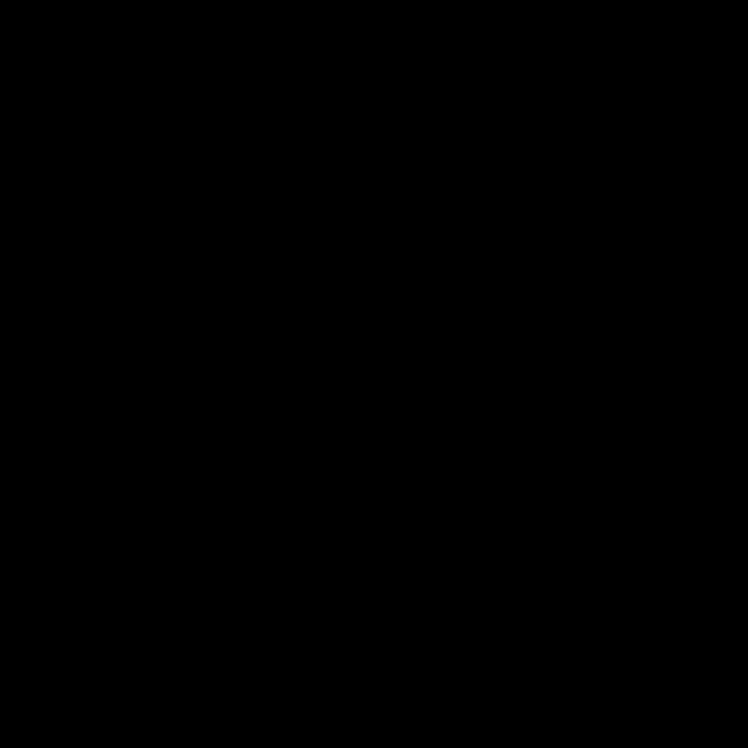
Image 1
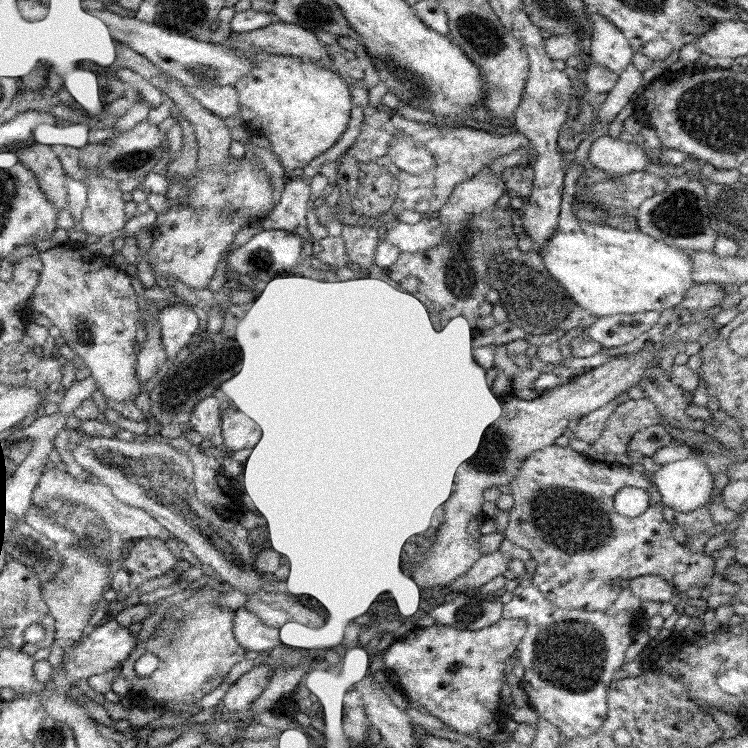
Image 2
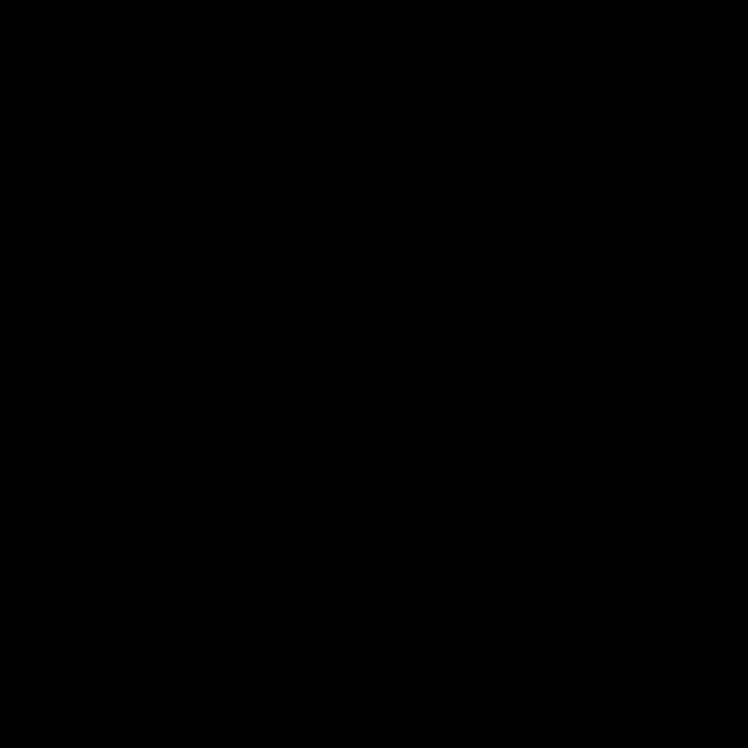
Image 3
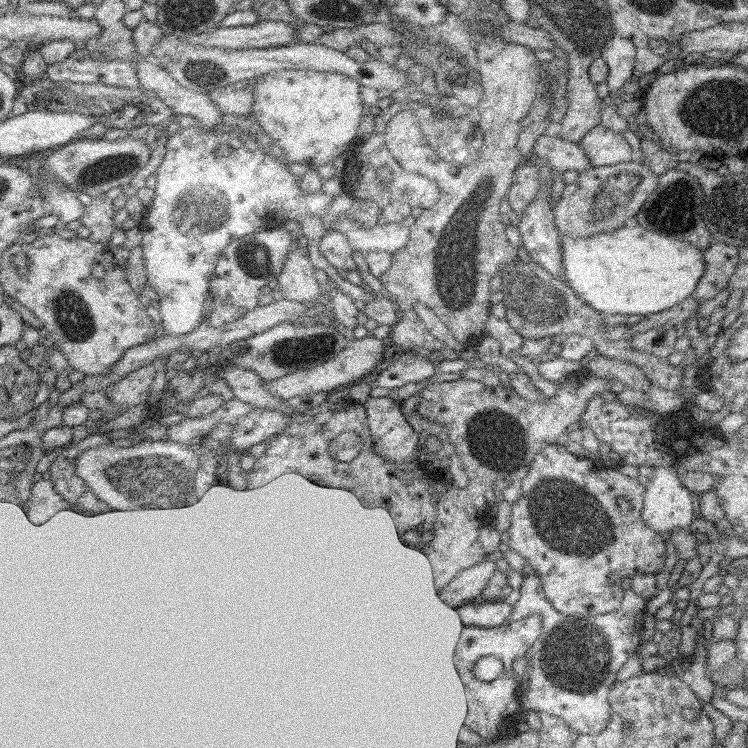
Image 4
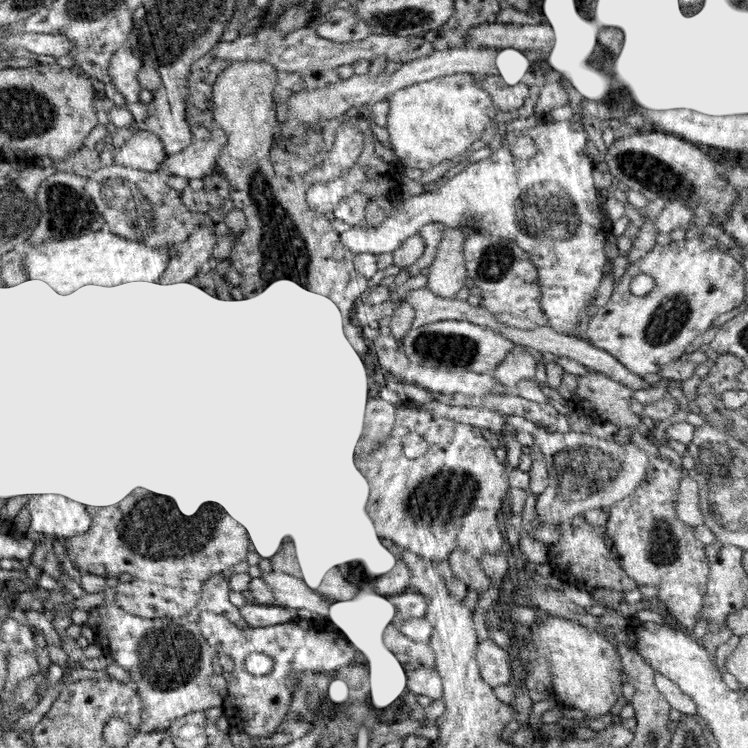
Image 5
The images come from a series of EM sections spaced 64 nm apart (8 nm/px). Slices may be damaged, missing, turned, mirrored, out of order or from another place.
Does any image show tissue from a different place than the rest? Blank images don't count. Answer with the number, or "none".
none

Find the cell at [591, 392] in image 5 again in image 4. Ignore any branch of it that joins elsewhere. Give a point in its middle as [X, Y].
[130, 391]

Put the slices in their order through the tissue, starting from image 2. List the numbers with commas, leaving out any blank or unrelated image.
2, 4, 5

